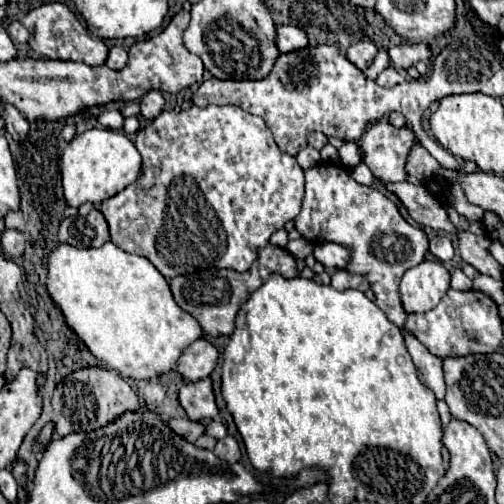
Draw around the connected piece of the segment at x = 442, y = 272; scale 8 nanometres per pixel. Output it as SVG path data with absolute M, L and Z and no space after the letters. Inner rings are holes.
M436 259L408 269L400 281L400 299L406 313L426 313L450 289L450 271Z

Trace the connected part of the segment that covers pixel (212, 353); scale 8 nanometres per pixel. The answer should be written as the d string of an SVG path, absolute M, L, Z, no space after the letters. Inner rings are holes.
M198 339L192 345L188 345L188 349L180 355L176 373L178 379L184 383L200 381L214 371L216 363L218 363L218 349L206 339Z

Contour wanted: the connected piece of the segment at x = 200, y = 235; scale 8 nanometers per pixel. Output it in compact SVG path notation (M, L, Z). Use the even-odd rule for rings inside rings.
M194 105L194 107L180 111L180 113L176 113L172 109L162 111L152 123L148 123L146 127L142 127L136 133L134 145L136 145L138 153L142 155L142 175L140 175L140 179L136 179L132 185L128 185L118 195L104 201L100 205L100 211L110 225L110 241L114 245L118 245L120 249L128 251L128 253L136 253L136 255L146 257L166 279L172 279L172 277L178 277L178 275L188 275L188 273L194 273L196 269L206 269L206 267L234 269L238 273L244 273L256 261L256 257L260 255L260 249L264 249L264 245L270 243L270 237L278 229L284 229L284 225L300 213L300 205L302 205L302 199L304 199L304 169L298 165L298 161L292 155L284 153L276 145L272 131L268 129L268 125L264 123L262 117L250 115L250 113L242 111L240 107L232 107L232 105L228 105L228 107L218 107L218 105L196 107Z

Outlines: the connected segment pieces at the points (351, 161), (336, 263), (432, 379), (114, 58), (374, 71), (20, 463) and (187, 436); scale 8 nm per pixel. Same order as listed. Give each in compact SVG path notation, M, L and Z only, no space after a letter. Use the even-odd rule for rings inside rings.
M346 141L338 149L338 155L342 159L342 165L348 167L348 169L352 169L352 167L356 167L360 163L360 149L358 149L358 145L354 141Z
M318 243L314 247L314 257L320 261L324 267L336 267L336 269L346 269L348 261L352 257L350 249L338 243Z
M404 333L406 347L412 355L412 361L418 369L418 379L422 385L426 385L438 401L444 399L446 393L446 383L444 383L444 369L442 369L442 359L432 355L416 337Z
M112 47L110 55L106 59L106 65L110 69L122 69L126 65L126 51L122 47Z
M380 51L380 53L376 55L376 59L372 61L372 65L364 71L364 75L366 75L368 79L376 79L388 65L390 65L390 57L388 57L388 53L386 53L386 51Z
M18 459L18 461L14 461L14 465L12 465L12 475L14 475L14 479L22 485L22 487L26 487L26 461L24 459Z
M170 419L168 427L176 435L184 437L184 441L190 441L190 443L194 443L204 433L204 425L196 423L196 421L190 421L190 419Z

